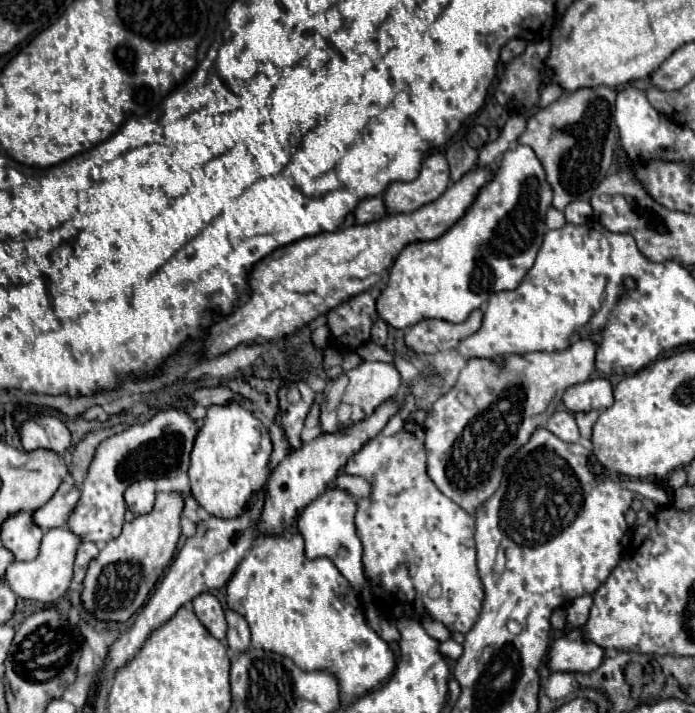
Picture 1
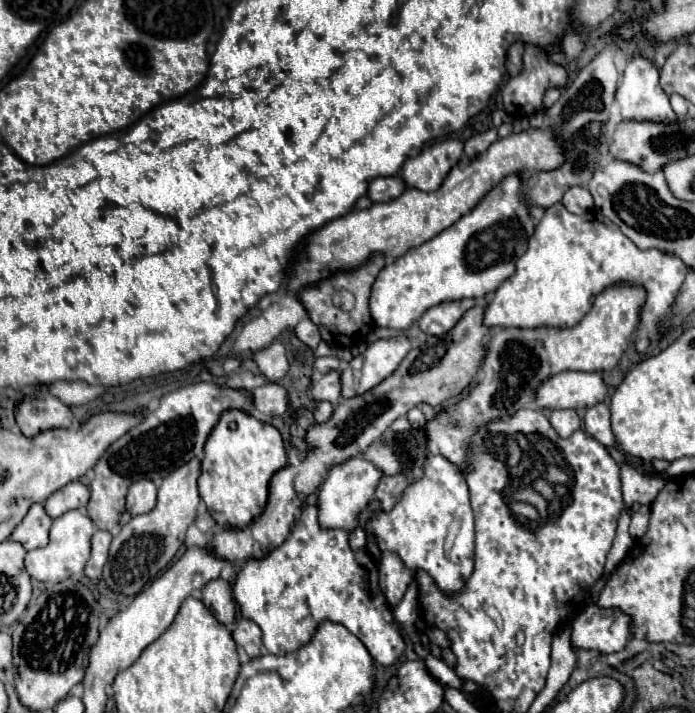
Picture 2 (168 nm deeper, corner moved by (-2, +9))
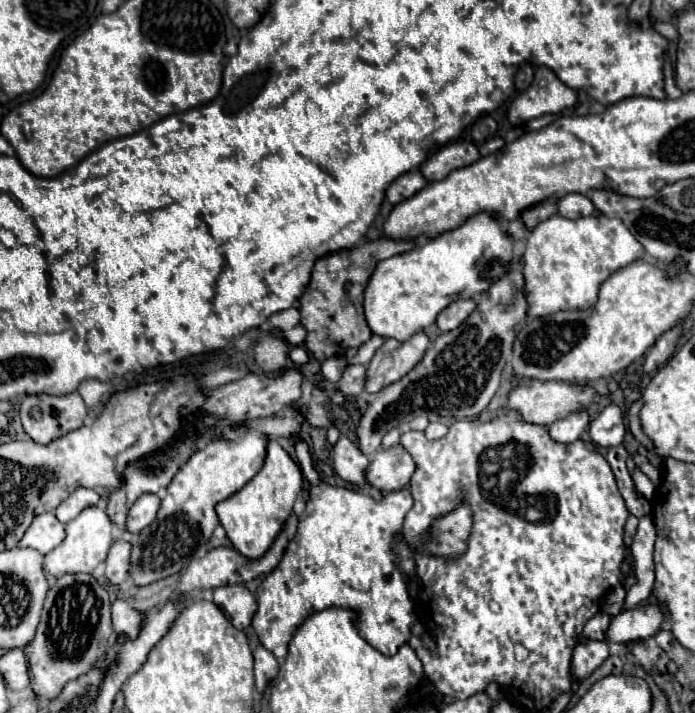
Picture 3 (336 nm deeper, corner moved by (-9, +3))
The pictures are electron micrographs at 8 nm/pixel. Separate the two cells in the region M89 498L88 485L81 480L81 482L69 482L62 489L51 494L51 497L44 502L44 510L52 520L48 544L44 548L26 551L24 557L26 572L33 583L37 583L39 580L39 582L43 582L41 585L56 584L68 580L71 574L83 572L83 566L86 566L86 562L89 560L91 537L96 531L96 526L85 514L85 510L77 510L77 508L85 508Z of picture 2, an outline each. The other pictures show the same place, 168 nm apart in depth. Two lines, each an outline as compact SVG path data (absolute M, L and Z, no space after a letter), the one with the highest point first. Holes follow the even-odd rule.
M69 482L62 489L51 494L50 498L44 502L44 510L49 518L59 518L69 510L77 510L77 508L85 508L89 502L90 490L87 483Z
M69 510L59 518L51 518L52 524L49 528L49 541L44 548L26 551L24 566L33 583L43 582L56 584L68 580L71 574L83 572L83 566L90 556L91 537L96 531L95 523L85 514L85 510Z

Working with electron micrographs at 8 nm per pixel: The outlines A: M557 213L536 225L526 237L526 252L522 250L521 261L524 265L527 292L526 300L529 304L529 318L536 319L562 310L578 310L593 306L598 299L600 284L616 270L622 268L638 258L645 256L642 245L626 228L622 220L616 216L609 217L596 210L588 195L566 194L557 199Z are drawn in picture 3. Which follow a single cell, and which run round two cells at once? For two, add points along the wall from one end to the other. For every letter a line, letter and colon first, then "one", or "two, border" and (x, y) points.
A: two, border (596, 210), (589, 215), (575, 219), (570, 219), (557, 213)

